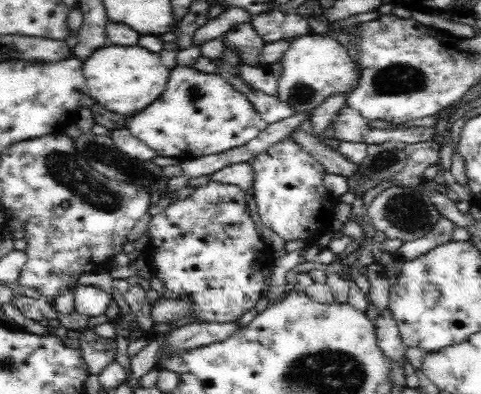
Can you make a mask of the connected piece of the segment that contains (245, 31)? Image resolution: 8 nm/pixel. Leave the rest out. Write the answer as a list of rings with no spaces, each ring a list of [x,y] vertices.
[[[236,24],[222,36],[222,44],[224,48],[231,50],[244,66],[269,70],[269,65],[262,63],[260,59],[260,54],[268,43],[260,37],[251,24]]]

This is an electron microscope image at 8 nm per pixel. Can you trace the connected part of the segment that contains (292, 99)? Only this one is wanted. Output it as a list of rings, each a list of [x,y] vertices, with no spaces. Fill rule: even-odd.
[[[310,33],[292,40],[290,48],[280,58],[284,70],[278,81],[278,98],[298,112],[310,112],[324,104],[330,96],[350,96],[360,84],[360,70],[346,45],[327,34]]]

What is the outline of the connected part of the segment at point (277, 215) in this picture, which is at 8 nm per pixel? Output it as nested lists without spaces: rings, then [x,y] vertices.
[[[284,138],[266,152],[262,152],[260,156],[256,156],[254,160],[250,160],[250,163],[254,167],[254,199],[257,200],[258,212],[264,226],[278,234],[286,243],[290,241],[310,243],[320,234],[330,231],[330,223],[334,220],[334,208],[338,206],[339,201],[324,188],[322,175],[326,170],[316,158],[300,150],[295,142]]]

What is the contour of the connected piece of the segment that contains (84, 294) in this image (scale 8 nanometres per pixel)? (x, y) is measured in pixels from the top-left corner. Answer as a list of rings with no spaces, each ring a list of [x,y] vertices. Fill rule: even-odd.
[[[79,285],[74,290],[74,312],[87,319],[104,315],[114,297],[98,286]]]

